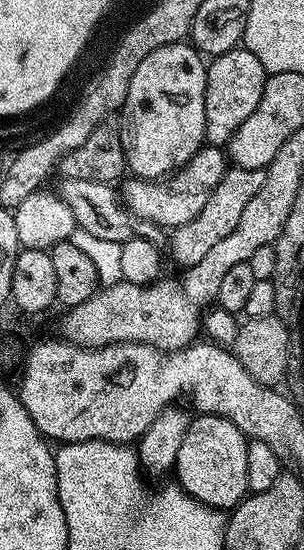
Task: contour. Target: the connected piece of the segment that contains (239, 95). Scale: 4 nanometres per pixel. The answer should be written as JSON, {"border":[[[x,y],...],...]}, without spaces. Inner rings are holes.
{"border":[[[238,48],[228,50],[212,59],[205,71],[207,88],[205,89],[205,107],[207,108],[207,128],[205,140],[210,146],[224,147],[231,140],[231,136],[255,112],[259,100],[263,100],[263,88],[267,72],[263,64],[259,64],[259,56],[250,50]]]}

